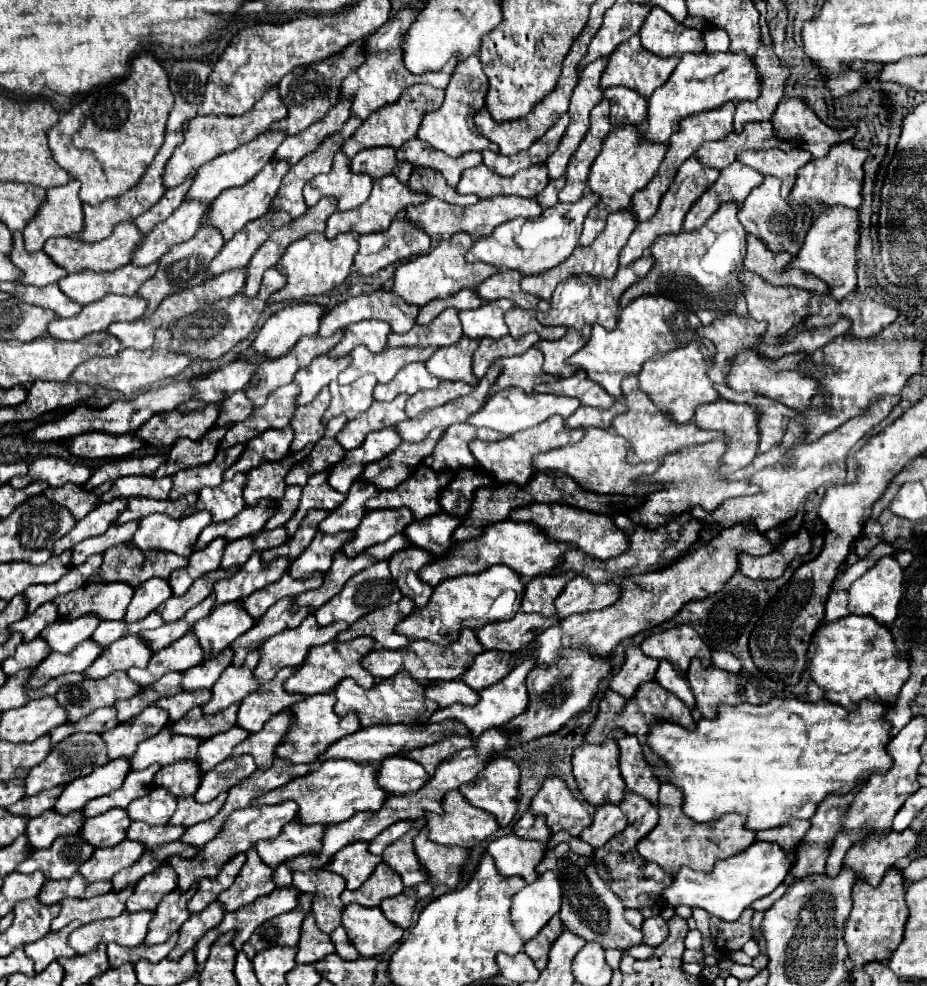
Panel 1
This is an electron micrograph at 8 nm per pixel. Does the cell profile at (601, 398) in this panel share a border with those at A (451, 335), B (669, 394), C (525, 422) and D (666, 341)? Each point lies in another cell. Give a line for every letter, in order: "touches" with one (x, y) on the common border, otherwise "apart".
A: apart
B: apart
C: touches (561, 395)
D: touches (597, 383)

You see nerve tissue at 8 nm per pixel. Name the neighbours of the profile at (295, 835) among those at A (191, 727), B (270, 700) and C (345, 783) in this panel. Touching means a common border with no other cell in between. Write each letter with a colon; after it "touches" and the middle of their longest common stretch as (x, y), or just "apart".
A: apart
B: apart
C: touches (308, 824)

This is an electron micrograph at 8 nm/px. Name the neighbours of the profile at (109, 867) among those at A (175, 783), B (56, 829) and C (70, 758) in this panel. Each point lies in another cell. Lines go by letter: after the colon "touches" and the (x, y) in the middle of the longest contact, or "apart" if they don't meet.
A: apart
B: apart
C: apart

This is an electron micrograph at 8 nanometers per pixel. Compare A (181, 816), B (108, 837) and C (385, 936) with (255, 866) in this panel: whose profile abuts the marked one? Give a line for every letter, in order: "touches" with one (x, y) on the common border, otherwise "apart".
A: apart
B: apart
C: apart

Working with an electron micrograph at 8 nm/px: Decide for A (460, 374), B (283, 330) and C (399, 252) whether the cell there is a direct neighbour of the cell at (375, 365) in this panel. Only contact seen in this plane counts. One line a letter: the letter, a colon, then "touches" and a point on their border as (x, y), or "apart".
A: touches (431, 354)
B: apart
C: apart

